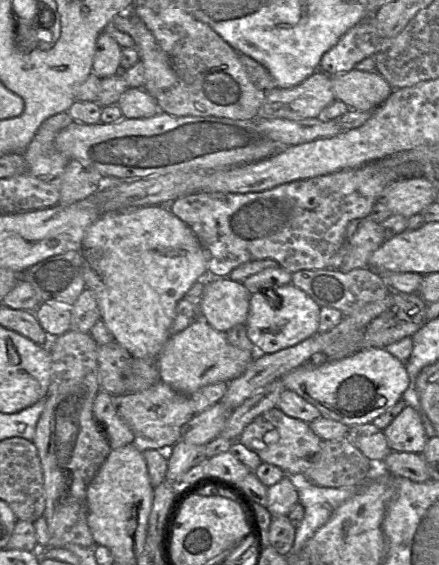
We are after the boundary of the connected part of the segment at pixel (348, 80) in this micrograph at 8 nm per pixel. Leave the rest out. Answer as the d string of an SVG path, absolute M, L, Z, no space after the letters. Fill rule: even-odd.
M353 69L346 73L329 76L335 99L341 100L350 109L372 111L382 105L394 89L377 72Z

